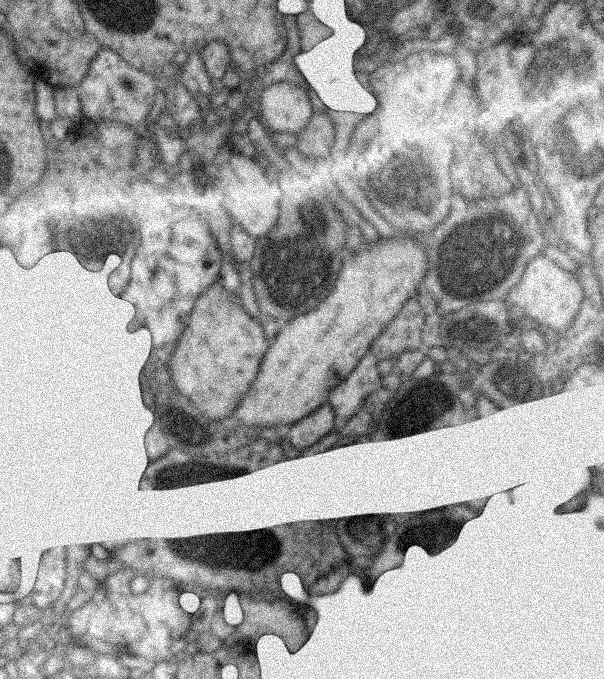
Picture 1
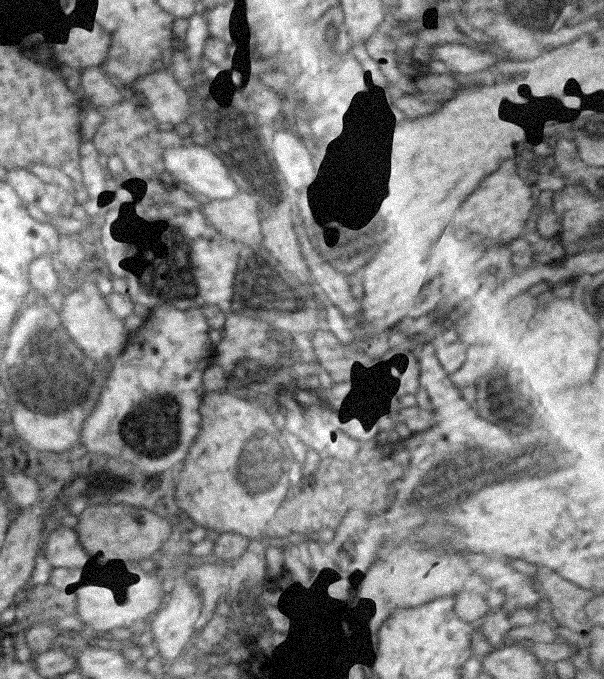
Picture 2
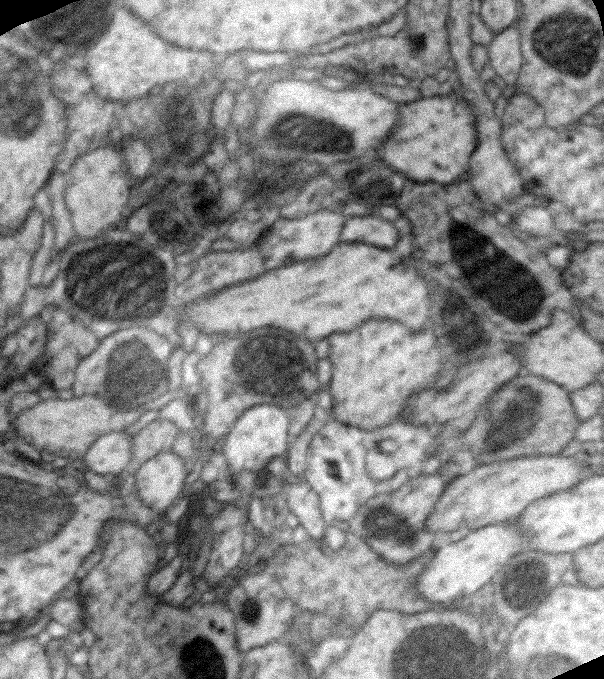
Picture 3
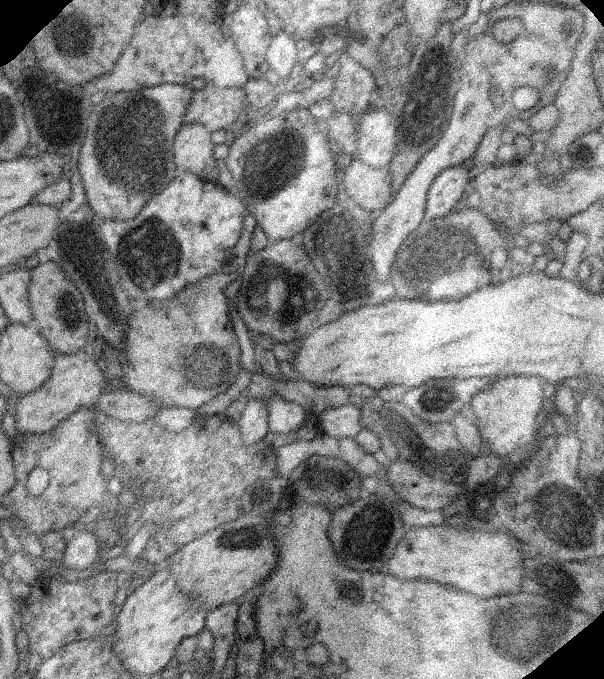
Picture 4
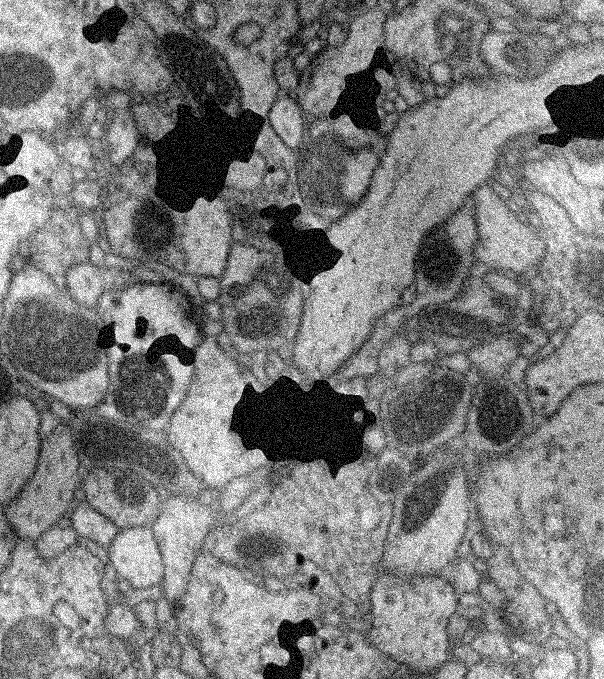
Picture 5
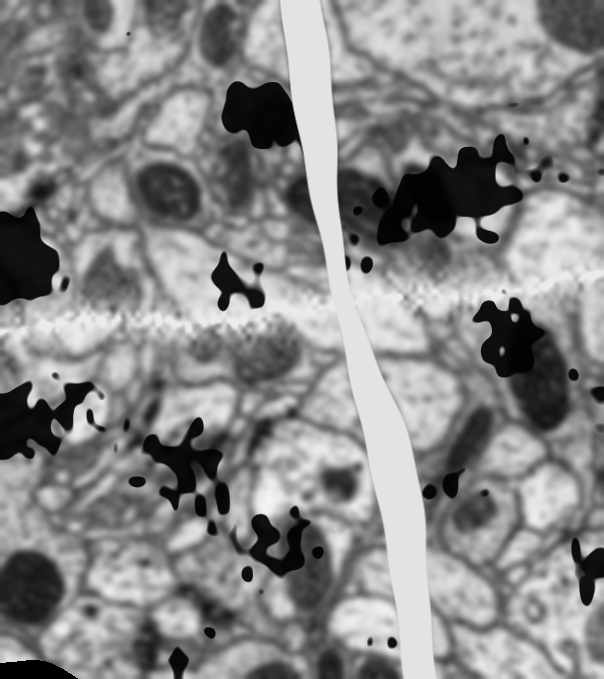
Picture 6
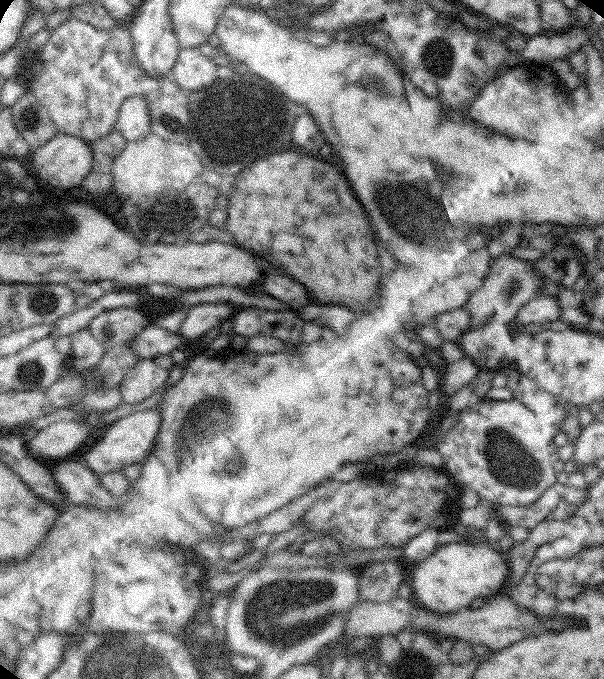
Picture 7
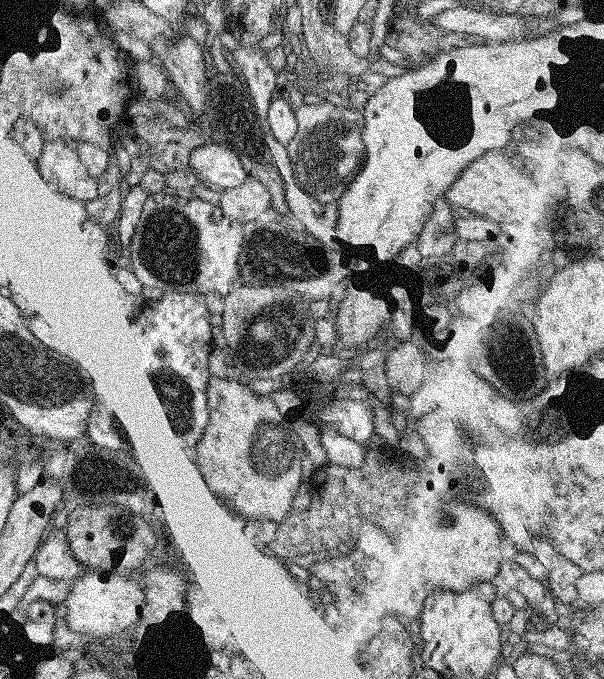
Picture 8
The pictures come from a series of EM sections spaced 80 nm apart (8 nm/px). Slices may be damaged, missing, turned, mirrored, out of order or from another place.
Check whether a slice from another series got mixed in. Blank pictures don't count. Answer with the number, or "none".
7

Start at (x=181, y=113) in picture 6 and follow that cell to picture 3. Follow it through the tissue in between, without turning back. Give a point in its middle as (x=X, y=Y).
(x=98, y=187)

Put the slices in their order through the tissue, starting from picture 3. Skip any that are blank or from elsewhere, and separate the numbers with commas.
3, 1, 6, 5, 4, 8, 2

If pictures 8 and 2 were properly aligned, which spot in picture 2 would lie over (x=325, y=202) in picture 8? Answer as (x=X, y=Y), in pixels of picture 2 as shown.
(x=341, y=271)

